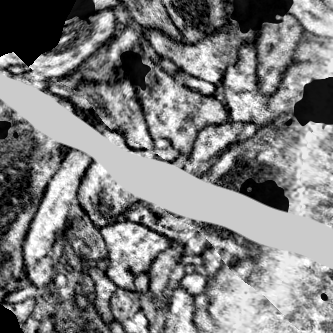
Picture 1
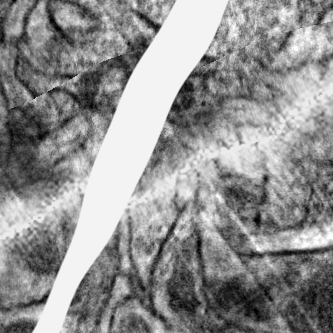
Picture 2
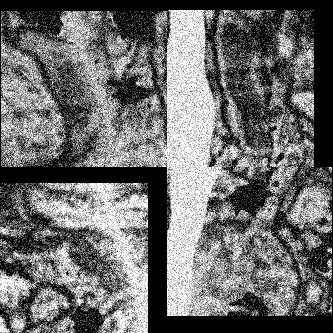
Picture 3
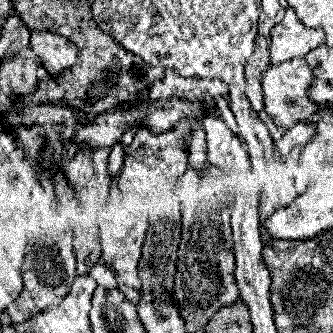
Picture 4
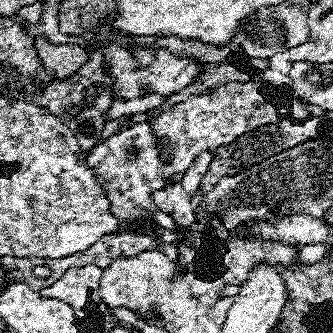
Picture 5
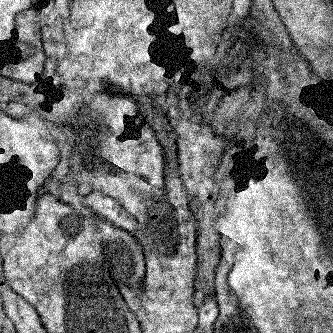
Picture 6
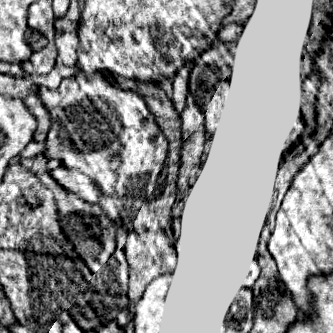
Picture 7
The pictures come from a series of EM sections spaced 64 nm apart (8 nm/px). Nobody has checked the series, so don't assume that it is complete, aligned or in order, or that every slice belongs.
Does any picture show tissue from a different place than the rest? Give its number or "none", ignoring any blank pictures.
none

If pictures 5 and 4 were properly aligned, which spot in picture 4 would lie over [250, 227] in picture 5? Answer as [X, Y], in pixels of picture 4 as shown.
[242, 222]

